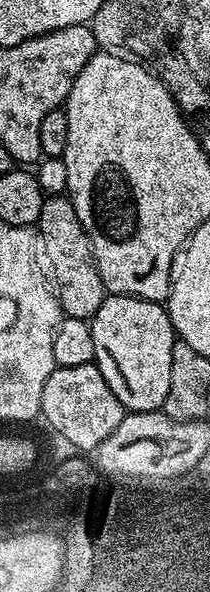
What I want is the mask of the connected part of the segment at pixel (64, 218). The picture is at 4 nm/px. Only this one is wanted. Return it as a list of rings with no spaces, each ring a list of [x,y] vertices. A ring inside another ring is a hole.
[[[47,196],[40,207],[40,219],[36,228],[42,236],[44,251],[50,260],[50,272],[53,273],[54,283],[58,287],[63,314],[72,319],[89,321],[96,315],[100,303],[108,294],[94,262],[90,240],[76,215],[76,207],[72,207],[69,196]]]

